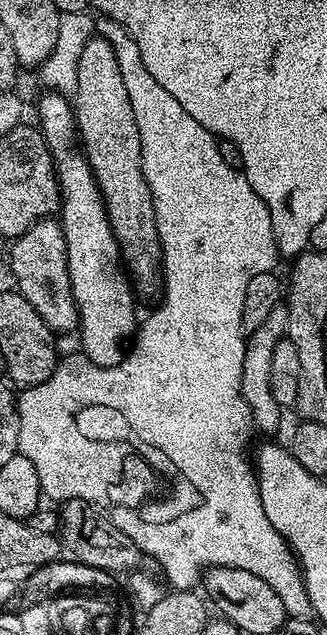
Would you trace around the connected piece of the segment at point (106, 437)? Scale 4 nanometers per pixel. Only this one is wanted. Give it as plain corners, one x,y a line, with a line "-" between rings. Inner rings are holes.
103,17
95,20
95,34
101,39
110,41
110,45
114,49
114,57
118,60
118,69
122,73
122,81
126,85
126,94
130,96
130,105
134,109
134,117
138,121
138,137
142,145
142,173
150,185
150,197
154,201
154,217
164,258
162,298
159,300
159,302
161,301
160,308
153,315
148,315
145,319
143,316
124,358
115,363
113,367
94,365
83,353
68,355
65,359
63,356
57,362
54,373
45,383
23,388
19,392
16,401
16,412
20,418
19,454
25,455
34,463
34,468
38,471
40,490
47,498
49,495
50,498
57,499
57,501
81,499
90,501
103,509
108,518
112,520
112,524
123,535
130,537
130,541
134,541
134,545
138,545
141,553
147,558
149,555
164,570
169,588
178,591
195,588
201,582
202,569
237,567
246,569
246,573
254,573
254,577
262,577
262,581
266,581
266,585
270,585
270,589
274,589
274,593
278,593
278,597
282,597
282,605
287,609
289,616
308,615
310,604
298,560
290,544
274,529
274,525
270,525
270,521
262,509
260,484
256,481
253,460
250,455
247,455
248,438
254,435
254,424
250,409
240,392
246,342
246,332
242,325
242,305
246,301
246,285
250,285
250,277
273,270
277,266
276,259
278,260
274,229
270,225
270,209
266,209
262,197
258,197
258,193
254,193
243,170
230,169
230,165
226,165
226,161
222,161
222,153
218,153
217,136
211,135
202,125
198,125
198,121
194,121
194,117
190,117
190,113
186,113
186,109
182,109
182,105
178,105
178,101
174,101
174,97
170,97
170,93
166,93
166,89
162,89
162,85
158,85
158,81
154,81
154,77
150,77
146,65
142,65
142,53
134,41
134,37
130,37
130,33
126,33
126,29
122,25
118,25
118,21

